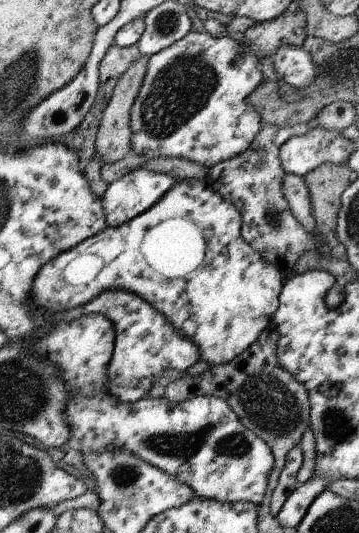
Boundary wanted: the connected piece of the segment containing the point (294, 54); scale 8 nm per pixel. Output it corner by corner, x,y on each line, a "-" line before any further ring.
302,46
279,48
271,60
276,76
295,89
301,90
314,80
314,61

